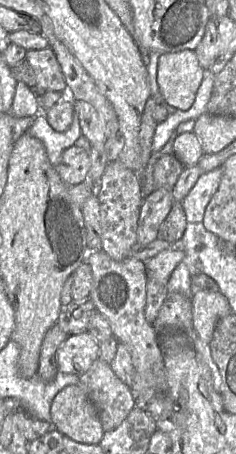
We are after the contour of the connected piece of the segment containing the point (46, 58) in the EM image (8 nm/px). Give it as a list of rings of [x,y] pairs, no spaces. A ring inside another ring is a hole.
[[[50,46],[41,50],[27,51],[25,60],[35,72],[36,87],[34,90],[37,94],[56,91],[68,95],[67,85],[60,65]]]

